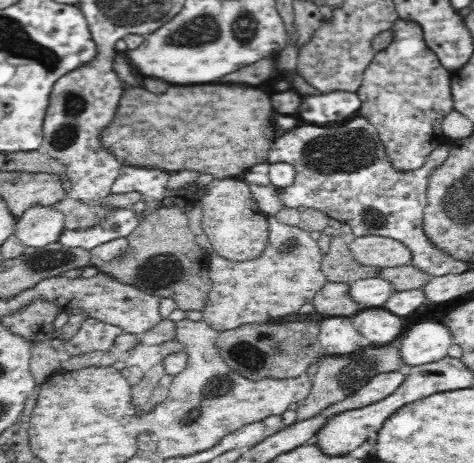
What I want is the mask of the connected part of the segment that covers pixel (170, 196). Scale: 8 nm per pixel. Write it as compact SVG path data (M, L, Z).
M125 164L120 170L112 187L113 193L139 192L143 194L142 198L149 204L149 213L157 208L175 206L175 204L189 211L194 203L199 201L200 197L188 192L189 188L168 189L170 174L167 171L161 171L161 168L144 168L134 166L134 164Z

